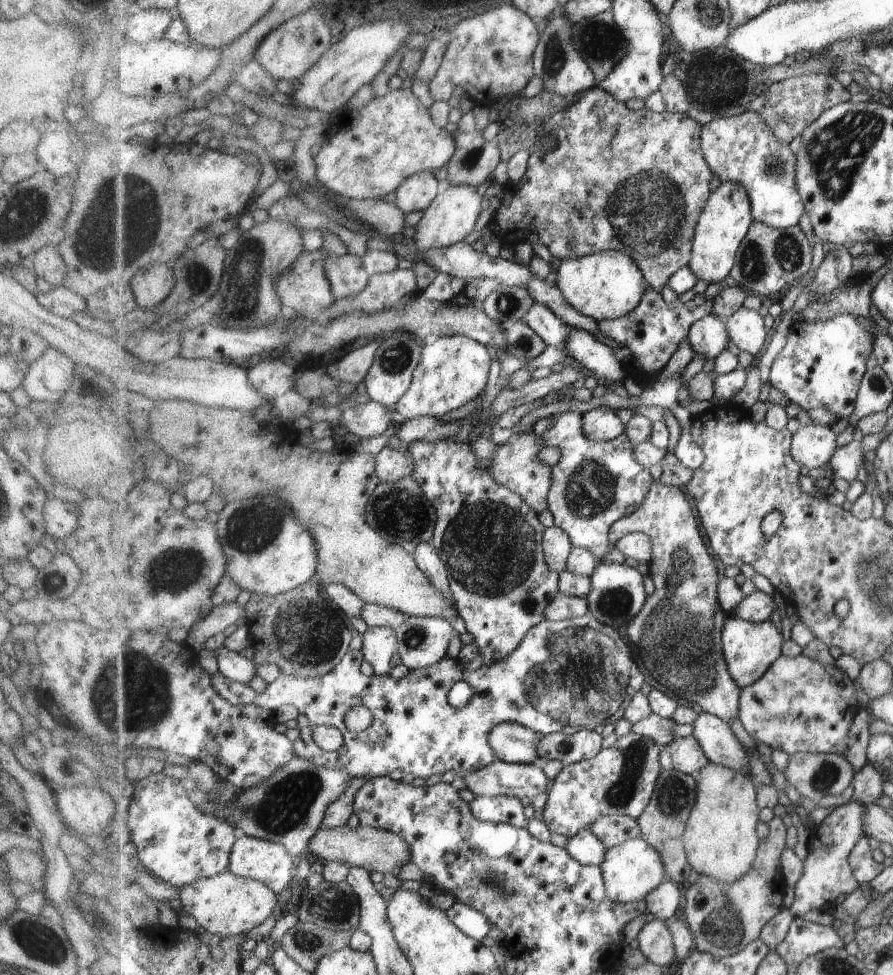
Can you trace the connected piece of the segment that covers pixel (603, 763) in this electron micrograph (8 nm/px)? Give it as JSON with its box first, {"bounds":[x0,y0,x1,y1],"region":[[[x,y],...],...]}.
{"bounds":[541,730,664,839],"region":[[[631,730],[595,758],[564,765],[548,792],[541,818],[551,832],[563,834],[567,839],[605,815],[629,815],[638,819],[652,802],[656,784],[664,772],[659,754],[659,745],[652,738]]]}

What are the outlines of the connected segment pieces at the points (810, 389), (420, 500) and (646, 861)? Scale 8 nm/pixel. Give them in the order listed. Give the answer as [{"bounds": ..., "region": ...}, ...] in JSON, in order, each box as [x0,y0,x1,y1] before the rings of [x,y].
[{"bounds":[769,315,874,420],"region":[[[837,315],[835,318],[815,324],[793,322],[786,345],[773,361],[769,382],[783,392],[790,402],[795,402],[805,411],[811,408],[824,408],[835,414],[837,420],[848,419],[856,410],[855,403],[860,384],[869,367],[869,356],[873,354],[874,336],[855,320],[855,315]]]},{"bounds":[364,476,438,555],"region":[[[412,476],[402,478],[397,484],[382,481],[364,510],[369,524],[385,541],[397,543],[412,555],[421,543],[429,543],[433,538],[438,512]]]},{"bounds":[600,836,667,903],"region":[[[642,836],[628,840],[623,844],[608,848],[605,860],[600,864],[604,872],[604,881],[608,897],[617,903],[634,903],[643,901],[661,883],[667,880],[664,859],[656,848]]]}]

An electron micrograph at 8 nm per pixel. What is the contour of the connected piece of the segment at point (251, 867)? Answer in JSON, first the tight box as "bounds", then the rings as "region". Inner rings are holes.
{"bounds":[230,835,297,894],"region":[[[239,835],[230,855],[230,871],[240,877],[249,877],[269,885],[277,894],[289,888],[296,876],[297,859],[285,848],[284,844],[267,839]]]}

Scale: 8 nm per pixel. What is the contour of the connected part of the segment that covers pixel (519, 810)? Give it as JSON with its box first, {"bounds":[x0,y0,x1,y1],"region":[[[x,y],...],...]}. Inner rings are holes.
{"bounds":[471,797,530,829],"region":[[[477,797],[471,802],[471,806],[473,814],[483,823],[509,823],[525,829],[530,821],[525,816],[525,808],[519,797]]]}

